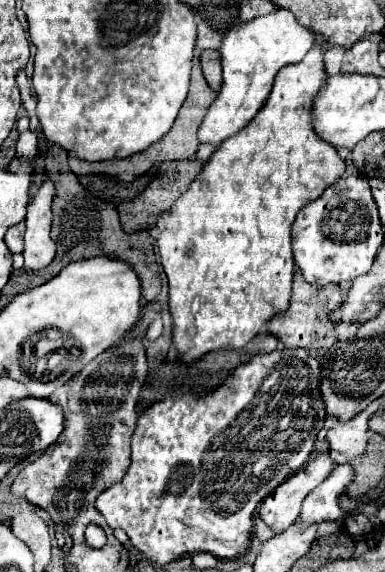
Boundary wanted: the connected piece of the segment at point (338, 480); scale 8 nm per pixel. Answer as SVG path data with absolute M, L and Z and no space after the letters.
M347 463L333 467L329 477L305 497L301 515L297 519L301 529L319 525L321 521L343 521L347 517L347 513L339 507L339 495L347 489L347 483L353 477L351 473L351 465Z

